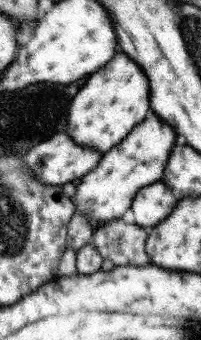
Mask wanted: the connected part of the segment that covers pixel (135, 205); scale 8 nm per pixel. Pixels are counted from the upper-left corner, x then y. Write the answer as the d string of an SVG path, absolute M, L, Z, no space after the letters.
M157 181L137 191L131 204L134 224L150 229L163 221L175 207L177 195L163 182Z

